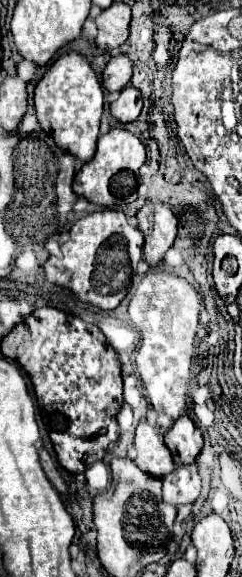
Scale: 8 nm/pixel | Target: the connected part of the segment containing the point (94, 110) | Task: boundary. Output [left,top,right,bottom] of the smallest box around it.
[33,51,103,163]

